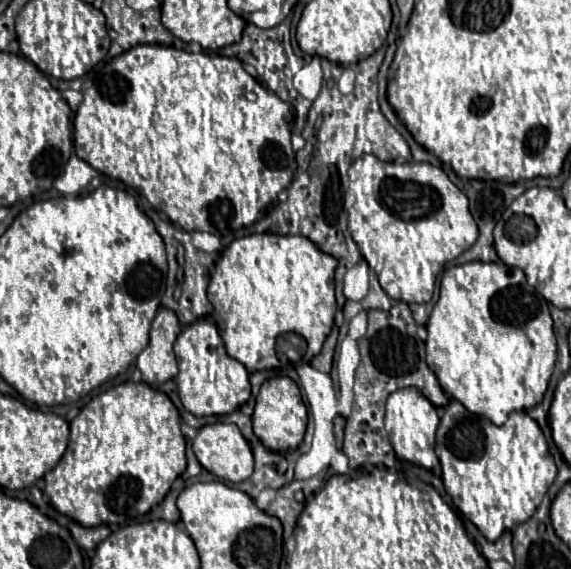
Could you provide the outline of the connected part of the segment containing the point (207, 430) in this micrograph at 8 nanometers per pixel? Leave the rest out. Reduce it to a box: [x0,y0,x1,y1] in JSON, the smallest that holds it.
[192,424,254,482]

